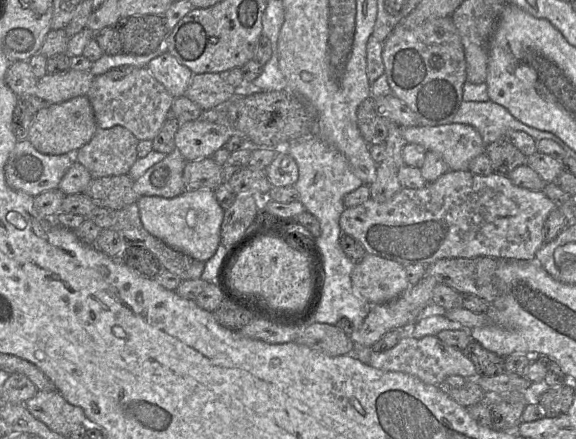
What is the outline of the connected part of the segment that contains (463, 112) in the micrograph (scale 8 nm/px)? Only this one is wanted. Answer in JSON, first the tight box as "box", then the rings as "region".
{"box":[452,101,560,146],"region":[[[463,101],[455,114],[452,123],[460,123],[475,128],[482,137],[485,146],[505,138],[507,132],[522,131],[538,140],[560,141],[550,132],[532,128],[506,111],[503,106],[492,102]]]}

